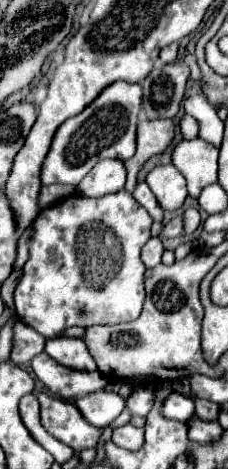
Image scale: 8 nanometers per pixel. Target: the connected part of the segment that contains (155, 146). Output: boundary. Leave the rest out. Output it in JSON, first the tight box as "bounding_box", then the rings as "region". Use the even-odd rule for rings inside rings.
{"bounding_box":[124,119,174,193],"region":[[[144,119],[138,123],[138,131],[136,131],[138,149],[136,149],[134,157],[124,163],[127,171],[124,189],[128,193],[133,193],[134,187],[137,185],[138,171],[142,169],[142,165],[152,155],[162,153],[170,145],[172,137],[174,137],[174,123],[170,119],[154,119],[154,121]]]}

